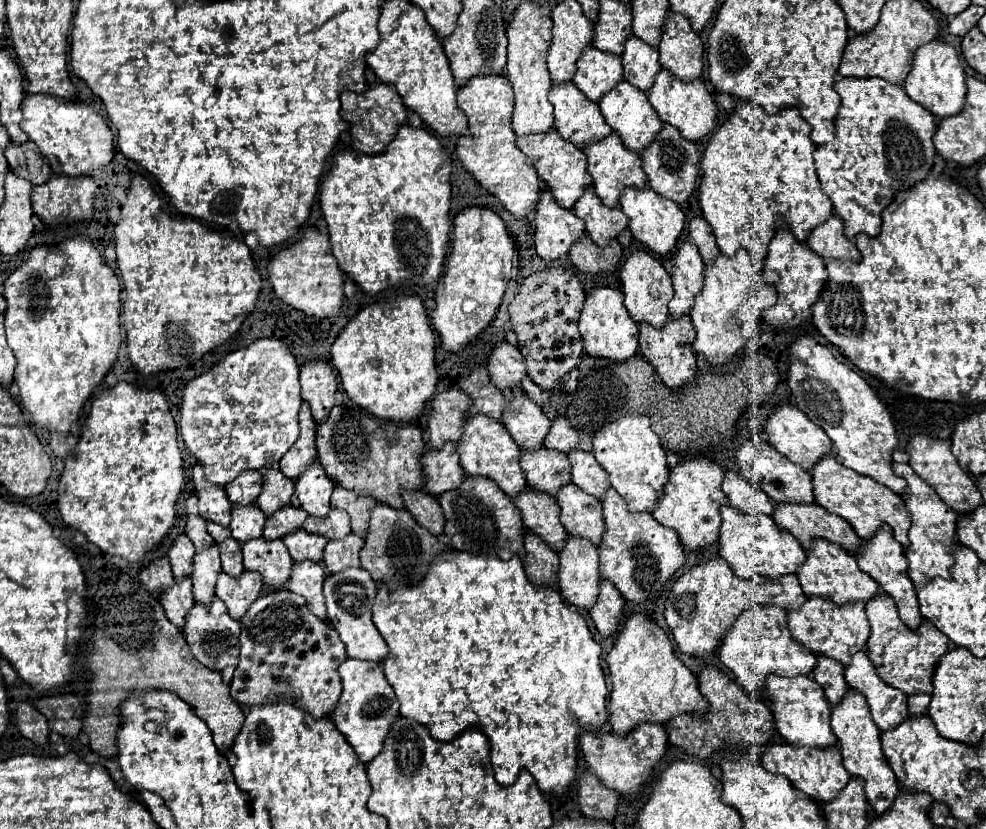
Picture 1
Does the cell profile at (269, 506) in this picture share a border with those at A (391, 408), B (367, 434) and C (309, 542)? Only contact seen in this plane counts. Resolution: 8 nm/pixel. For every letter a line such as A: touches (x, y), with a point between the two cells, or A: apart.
A: apart
B: apart
C: apart

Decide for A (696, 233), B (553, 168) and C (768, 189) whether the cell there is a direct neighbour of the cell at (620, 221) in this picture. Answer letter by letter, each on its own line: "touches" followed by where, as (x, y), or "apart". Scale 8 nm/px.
A: apart
B: touches (580, 196)
C: apart

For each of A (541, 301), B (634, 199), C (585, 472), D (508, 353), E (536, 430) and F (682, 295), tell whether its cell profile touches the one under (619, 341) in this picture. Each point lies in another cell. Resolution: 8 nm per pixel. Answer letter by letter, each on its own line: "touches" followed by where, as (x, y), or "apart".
A: touches (577, 325)
B: apart
C: apart
D: apart
E: apart
F: apart

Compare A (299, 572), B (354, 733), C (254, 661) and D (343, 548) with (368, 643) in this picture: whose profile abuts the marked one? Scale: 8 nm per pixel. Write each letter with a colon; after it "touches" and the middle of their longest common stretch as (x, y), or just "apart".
A: touches (325, 599)
B: touches (364, 660)
C: touches (339, 638)
D: touches (342, 570)

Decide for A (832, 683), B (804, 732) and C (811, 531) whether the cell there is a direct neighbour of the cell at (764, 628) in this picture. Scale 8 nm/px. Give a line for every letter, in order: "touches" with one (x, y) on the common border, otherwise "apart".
A: touches (814, 666)
B: touches (781, 676)
C: apart

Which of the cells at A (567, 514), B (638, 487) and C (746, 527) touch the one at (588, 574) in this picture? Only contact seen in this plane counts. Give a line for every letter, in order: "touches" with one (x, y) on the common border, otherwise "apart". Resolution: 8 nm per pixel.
A: touches (585, 538)
B: apart
C: apart

